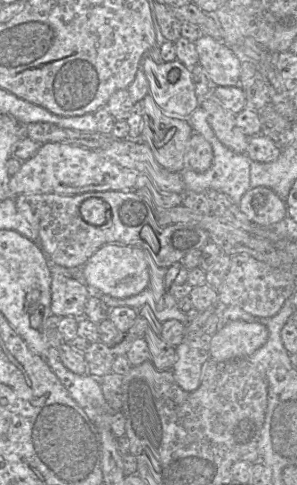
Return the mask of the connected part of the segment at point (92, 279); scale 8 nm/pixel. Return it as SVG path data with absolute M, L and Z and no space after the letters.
M108 244L96 251L81 267L82 281L91 289L114 298L127 298L142 292L149 284L149 267L143 250L137 246Z

